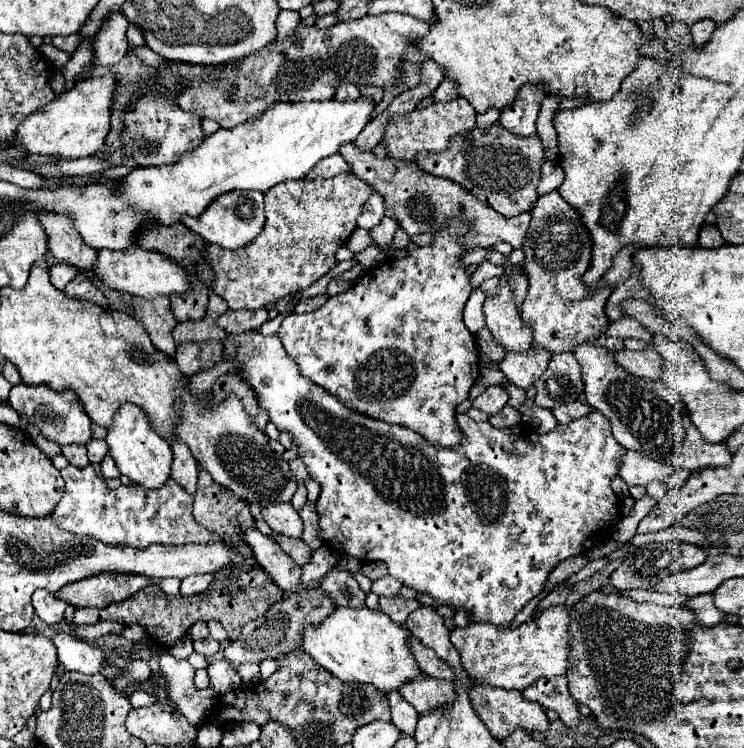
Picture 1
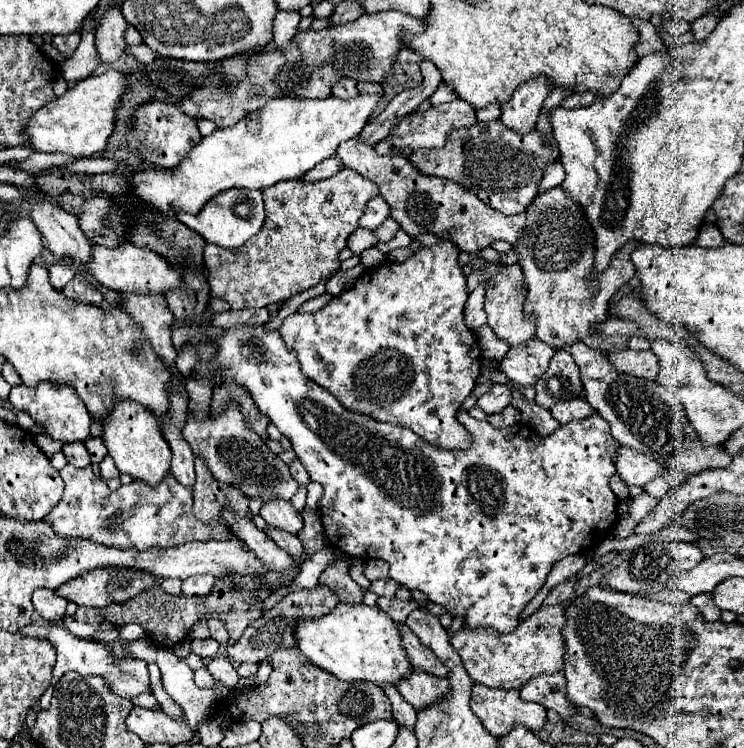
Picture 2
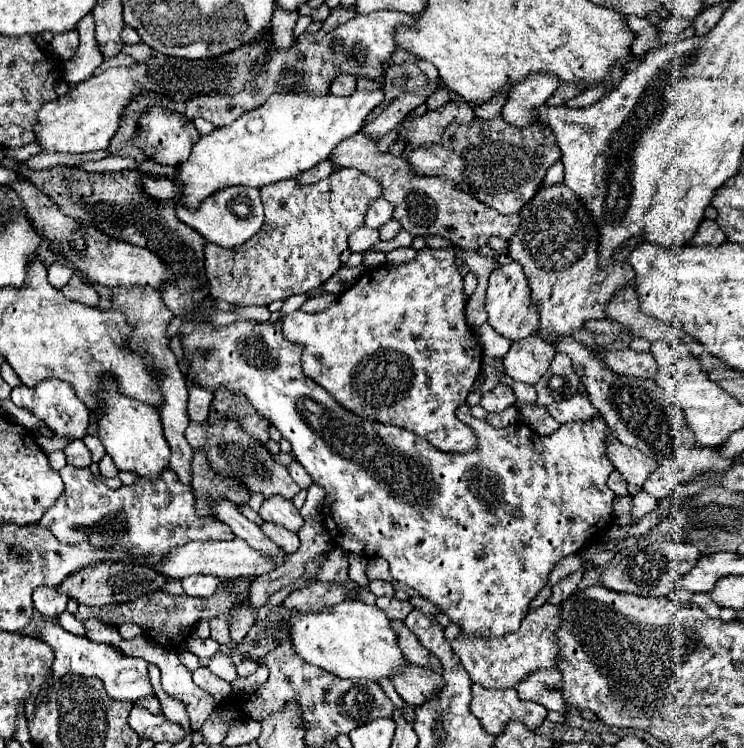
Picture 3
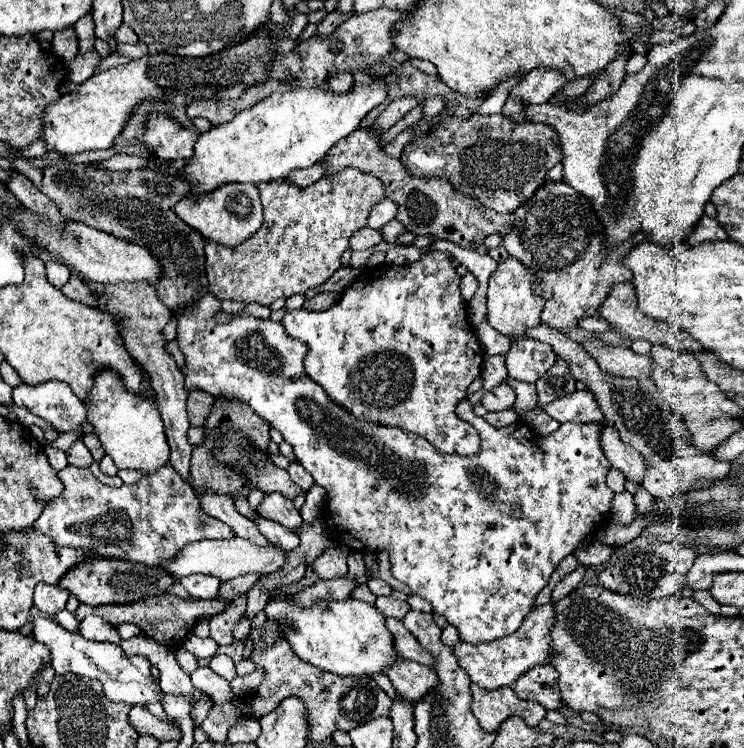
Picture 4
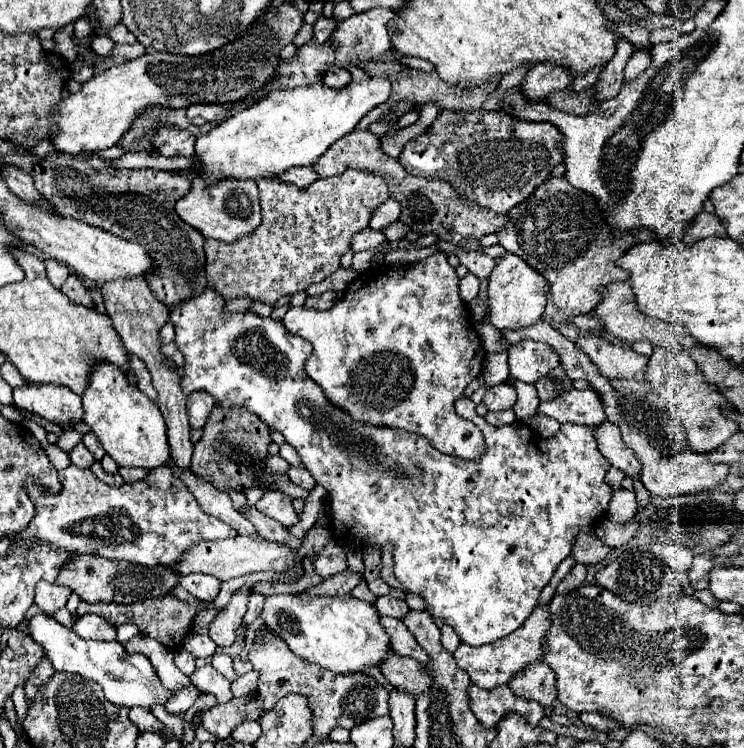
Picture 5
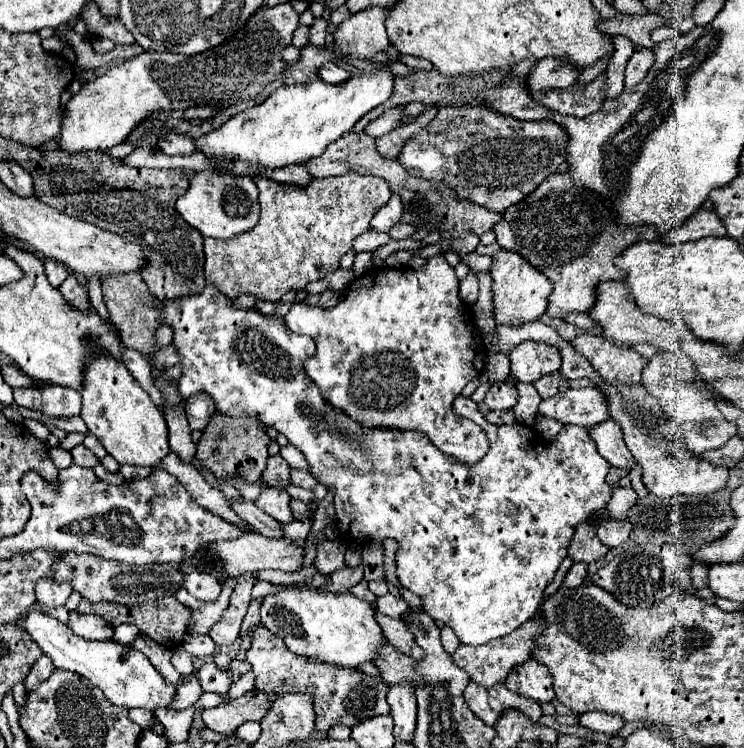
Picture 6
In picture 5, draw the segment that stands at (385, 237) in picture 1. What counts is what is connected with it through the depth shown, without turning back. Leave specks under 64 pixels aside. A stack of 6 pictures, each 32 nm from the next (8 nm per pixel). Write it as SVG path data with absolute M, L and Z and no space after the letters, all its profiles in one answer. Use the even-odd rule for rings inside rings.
M396 222L396 224L392 224L392 226L388 226L384 230L384 234L386 234L386 238L390 242L403 239L408 232L410 232L410 228L406 224L402 224L402 222Z

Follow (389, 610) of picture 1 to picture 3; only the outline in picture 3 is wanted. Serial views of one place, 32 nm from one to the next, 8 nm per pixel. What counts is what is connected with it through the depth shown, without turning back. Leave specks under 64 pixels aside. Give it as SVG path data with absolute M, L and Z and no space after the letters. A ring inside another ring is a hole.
M382 596L376 600L376 606L380 610L384 610L384 614L388 618L394 618L394 620L404 620L408 616L408 612L412 612L412 604L410 602L400 602L396 598L388 598L388 596Z

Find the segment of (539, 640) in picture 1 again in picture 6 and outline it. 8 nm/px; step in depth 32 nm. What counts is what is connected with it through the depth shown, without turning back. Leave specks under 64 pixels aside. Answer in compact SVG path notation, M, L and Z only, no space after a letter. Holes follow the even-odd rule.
M540 610L536 612L536 616L532 616L528 622L524 622L520 628L516 628L516 632L510 632L508 636L502 636L500 640L492 640L492 644L482 644L482 646L476 646L476 648L472 648L472 646L468 646L468 644L460 644L458 648L456 648L456 652L452 654L452 658L454 658L454 662L462 668L462 670L466 670L468 674L470 674L470 678L476 682L476 684L480 684L480 686L484 686L484 688L488 688L488 686L494 686L494 684L498 684L498 682L504 682L504 678L506 678L506 674L514 668L514 666L518 666L518 664L522 664L524 660L528 660L530 658L530 650L534 648L534 638L536 638L536 634L542 630L544 626L542 626L542 620L540 620Z

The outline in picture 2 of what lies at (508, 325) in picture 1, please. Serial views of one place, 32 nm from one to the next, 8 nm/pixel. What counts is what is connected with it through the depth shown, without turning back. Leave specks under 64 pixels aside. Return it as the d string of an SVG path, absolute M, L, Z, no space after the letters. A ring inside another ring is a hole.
M518 264L504 266L498 274L490 276L490 282L492 284L486 290L486 302L484 302L484 310L488 314L488 326L496 332L498 338L506 340L510 346L524 344L530 338L534 338L532 332L536 332L536 328L532 328L532 320L524 320L524 296L526 296L526 292L520 292L520 288L526 288L526 282L524 282L522 268Z

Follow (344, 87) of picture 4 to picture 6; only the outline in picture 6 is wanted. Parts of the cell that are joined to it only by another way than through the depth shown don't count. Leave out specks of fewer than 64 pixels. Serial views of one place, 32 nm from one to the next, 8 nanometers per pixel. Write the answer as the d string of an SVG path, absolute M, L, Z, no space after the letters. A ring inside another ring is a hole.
M324 62L320 68L318 68L318 76L328 82L328 84L340 84L344 80L348 80L350 72L346 72L344 68L338 68L334 62Z

